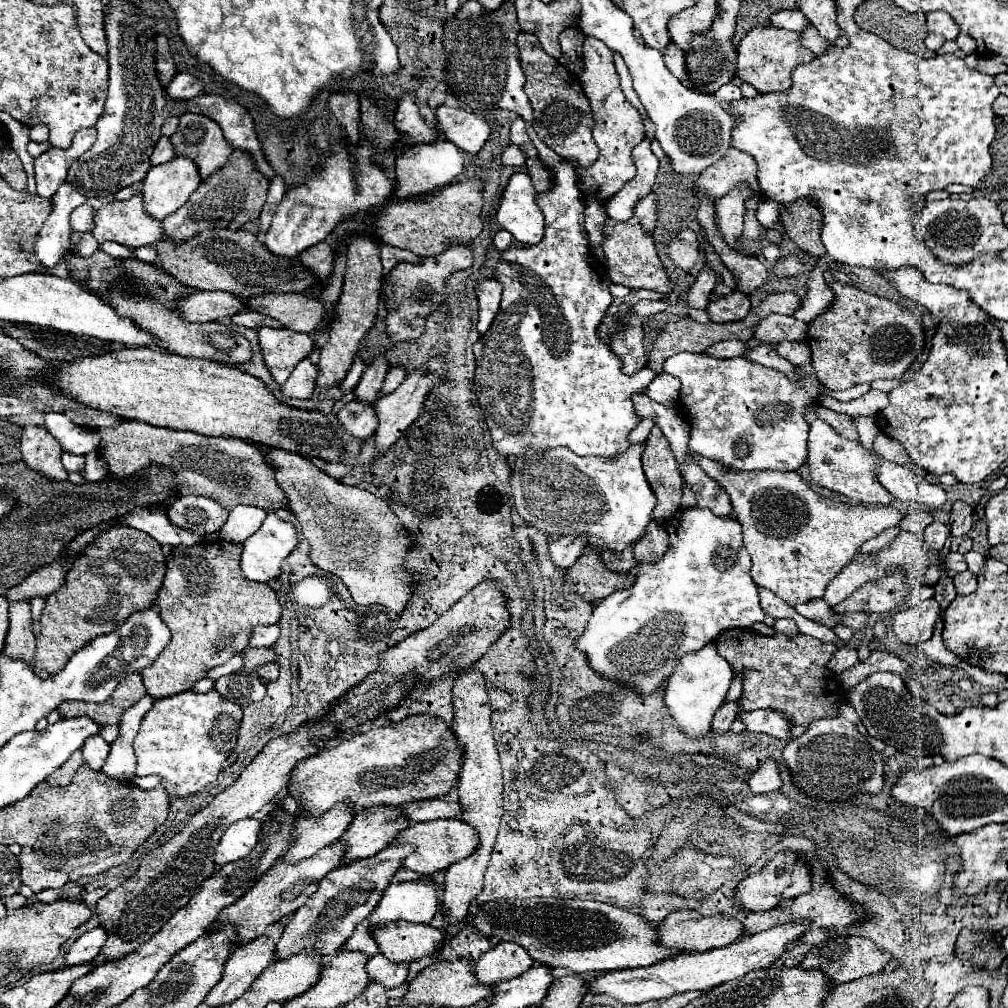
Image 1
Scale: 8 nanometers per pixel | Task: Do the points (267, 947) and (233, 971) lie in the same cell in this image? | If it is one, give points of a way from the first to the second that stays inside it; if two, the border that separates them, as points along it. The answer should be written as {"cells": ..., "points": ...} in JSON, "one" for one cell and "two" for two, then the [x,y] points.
{"cells":"one","points":[[264,948]]}

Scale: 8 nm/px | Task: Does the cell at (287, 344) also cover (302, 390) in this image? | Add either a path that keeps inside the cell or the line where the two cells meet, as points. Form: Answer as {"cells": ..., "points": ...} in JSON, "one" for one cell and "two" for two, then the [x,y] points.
{"cells":"two","points":[[281,386],[288,380],[288,377],[292,374],[293,368],[302,359],[305,359],[306,357],[312,357]]}

